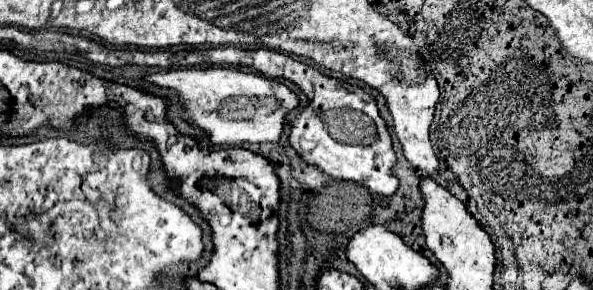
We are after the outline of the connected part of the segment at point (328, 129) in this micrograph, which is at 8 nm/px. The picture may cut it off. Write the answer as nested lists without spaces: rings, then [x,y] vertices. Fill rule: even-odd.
[[[239,50],[237,56],[239,58],[235,58],[235,64],[249,66],[259,74],[271,74],[271,78],[287,78],[295,82],[311,100],[309,106],[293,116],[289,136],[291,146],[305,162],[319,166],[333,178],[359,182],[375,194],[395,194],[395,190],[399,188],[399,178],[393,174],[397,158],[393,152],[391,134],[387,122],[379,114],[377,100],[369,92],[365,92],[361,86],[325,76],[317,68],[273,50]]]

